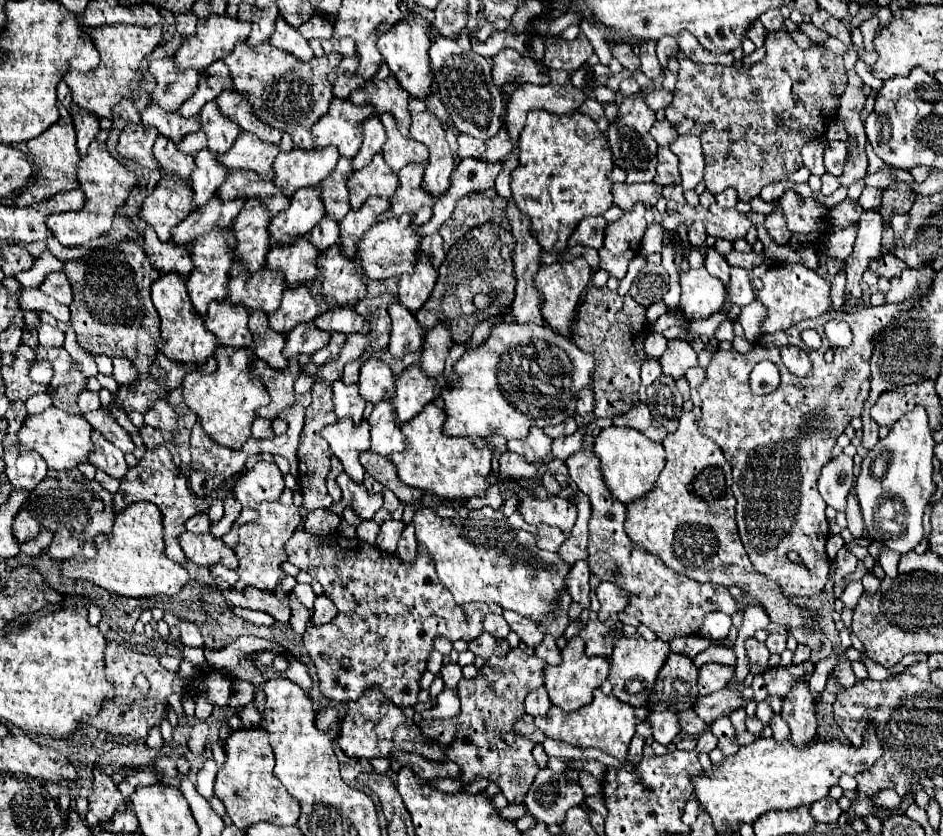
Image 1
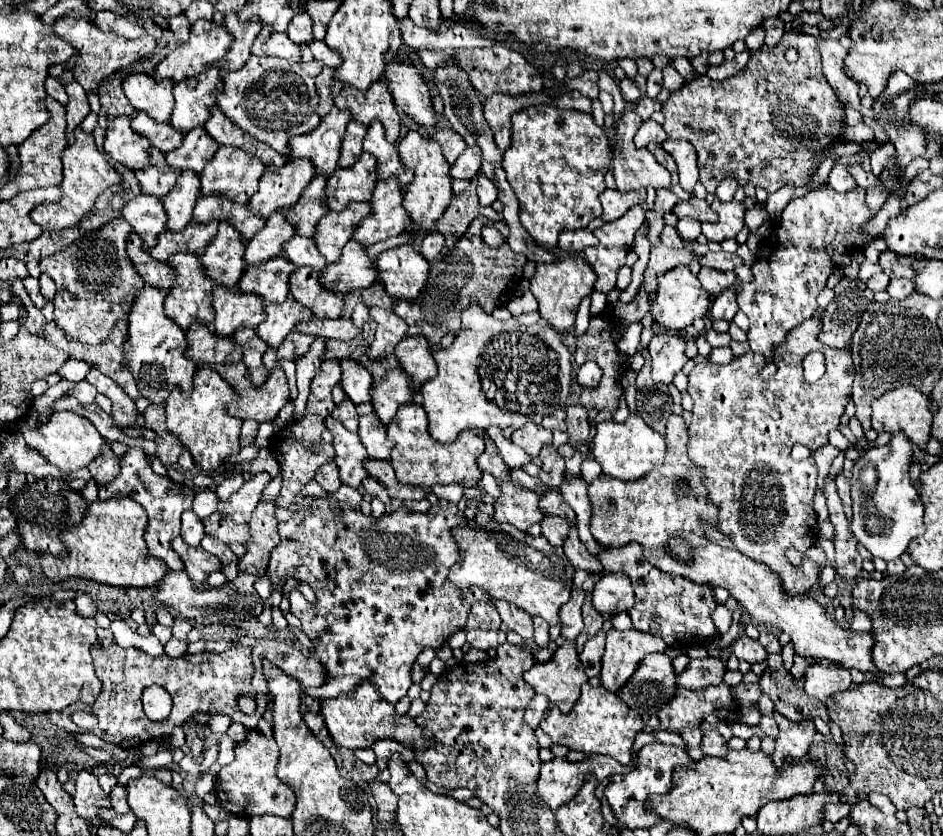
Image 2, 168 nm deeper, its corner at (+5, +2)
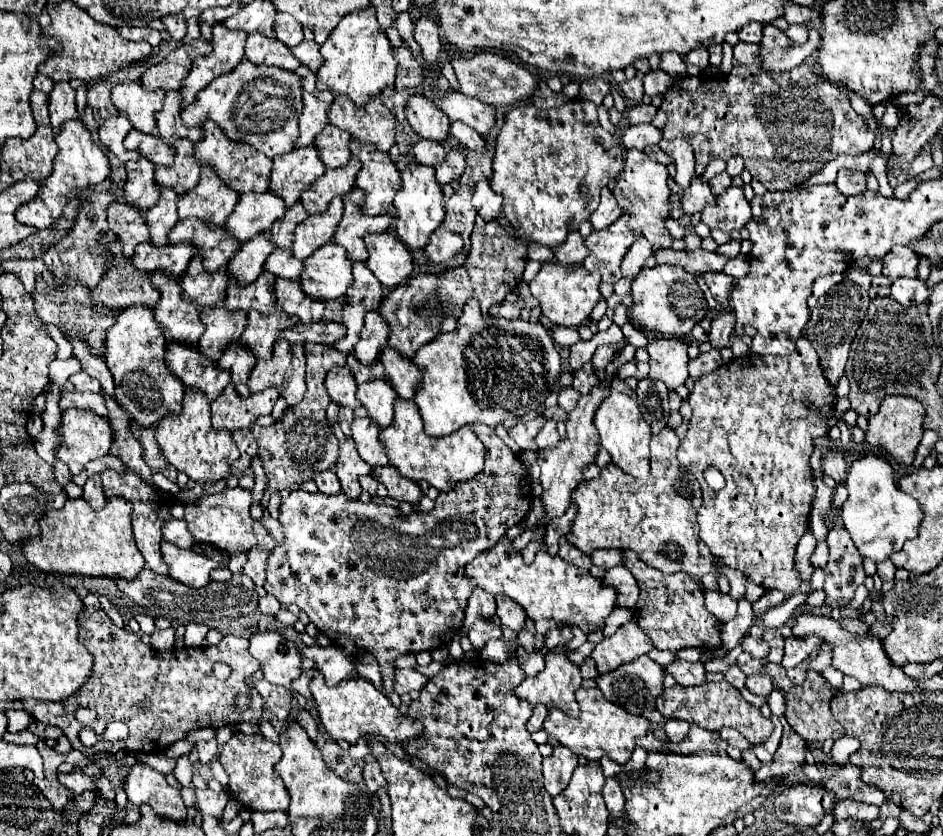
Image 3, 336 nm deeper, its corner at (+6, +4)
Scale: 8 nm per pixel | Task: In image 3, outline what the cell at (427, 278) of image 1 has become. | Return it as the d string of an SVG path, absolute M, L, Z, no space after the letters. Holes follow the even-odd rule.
M368 233L364 235L364 241L370 253L366 265L384 287L402 285L410 277L414 261L408 249L404 249L404 243L396 235Z

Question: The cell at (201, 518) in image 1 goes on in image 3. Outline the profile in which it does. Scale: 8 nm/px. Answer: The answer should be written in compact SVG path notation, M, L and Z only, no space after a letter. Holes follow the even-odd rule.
M182 519L166 521L162 527L162 539L180 547L180 549L190 549L190 545L192 545L192 535L188 533Z

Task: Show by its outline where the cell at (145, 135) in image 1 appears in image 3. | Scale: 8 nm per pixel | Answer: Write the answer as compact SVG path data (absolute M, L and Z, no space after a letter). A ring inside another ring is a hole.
M116 115L116 117L108 119L108 121L104 121L102 127L100 127L100 131L98 131L100 141L102 141L122 163L126 163L126 161L136 161L136 159L140 157L136 151L128 151L128 149L124 149L124 145L122 145L122 141L124 141L124 137L128 135L130 129L132 129L130 121L128 121L124 115Z

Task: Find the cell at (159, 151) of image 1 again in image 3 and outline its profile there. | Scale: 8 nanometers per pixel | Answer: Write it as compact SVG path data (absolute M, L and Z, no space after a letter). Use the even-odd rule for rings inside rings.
M140 157L138 161L126 163L126 173L124 201L138 211L148 211L160 197L160 187L154 183L154 165Z

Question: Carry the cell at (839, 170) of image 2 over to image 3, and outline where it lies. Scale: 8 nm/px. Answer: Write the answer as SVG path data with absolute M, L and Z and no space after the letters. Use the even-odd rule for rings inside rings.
M840 171L836 185L844 195L858 195L866 191L866 175L860 171Z

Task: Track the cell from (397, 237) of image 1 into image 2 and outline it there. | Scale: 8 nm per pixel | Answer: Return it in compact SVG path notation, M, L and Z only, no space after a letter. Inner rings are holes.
M355 239L343 247L341 259L327 265L321 273L321 283L337 293L349 293L351 289L365 289L379 281L379 269L367 255L367 247Z

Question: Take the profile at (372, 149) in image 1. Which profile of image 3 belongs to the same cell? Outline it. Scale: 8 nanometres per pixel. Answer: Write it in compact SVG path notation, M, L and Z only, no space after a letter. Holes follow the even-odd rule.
M326 125L314 139L314 147L318 149L320 161L328 169L338 169L348 165L350 153L348 153L348 133L342 129L334 129L332 125Z

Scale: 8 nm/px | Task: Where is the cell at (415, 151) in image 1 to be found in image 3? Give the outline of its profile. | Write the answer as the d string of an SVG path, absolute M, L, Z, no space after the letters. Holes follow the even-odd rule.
M350 141L350 151L362 163L362 169L356 175L356 183L354 183L354 189L360 189L364 193L364 199L360 203L360 211L364 215L384 215L384 213L388 213L390 207L392 207L392 201L394 201L394 195L400 191L400 173L396 169L396 165L390 161L390 155L380 153L372 143L360 145L358 141Z

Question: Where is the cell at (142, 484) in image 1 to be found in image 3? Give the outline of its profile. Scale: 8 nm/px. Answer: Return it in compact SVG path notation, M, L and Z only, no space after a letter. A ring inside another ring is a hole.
M108 469L102 473L102 487L104 487L104 495L106 497L124 497L126 501L132 503L132 531L134 531L134 539L136 545L140 549L140 553L146 559L146 565L160 575L168 573L168 567L164 565L164 559L160 557L160 527L164 525L164 521L170 519L170 509L172 509L172 499L170 495L162 493L158 487L150 487L146 485L138 475L134 475L130 469L126 469L124 475L118 475L116 471Z

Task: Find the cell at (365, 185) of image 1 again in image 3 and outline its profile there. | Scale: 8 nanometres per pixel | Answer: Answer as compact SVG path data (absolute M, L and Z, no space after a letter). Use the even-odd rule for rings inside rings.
M356 157L350 159L346 167L340 169L328 169L320 179L316 179L304 193L300 193L300 201L304 209L314 215L314 213L324 213L328 209L328 203L336 195L346 195L348 189L352 189L352 181L356 179L356 173L360 171L360 163Z

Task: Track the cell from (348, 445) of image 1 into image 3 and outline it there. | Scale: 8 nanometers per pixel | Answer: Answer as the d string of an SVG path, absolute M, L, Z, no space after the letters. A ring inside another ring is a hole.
M334 425L334 435L340 441L340 457L338 457L338 463L336 463L336 475L340 479L342 493L348 499L358 499L360 493L362 493L358 477L370 475L372 467L366 461L360 459L354 441L350 437L344 437L344 433L340 431L338 425Z

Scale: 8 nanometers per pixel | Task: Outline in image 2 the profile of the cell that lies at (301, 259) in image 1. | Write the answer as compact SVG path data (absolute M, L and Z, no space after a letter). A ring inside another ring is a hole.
M277 255L255 267L247 267L241 277L239 289L253 291L265 301L281 303L289 295L289 277L295 269L295 263L291 263L283 255Z

